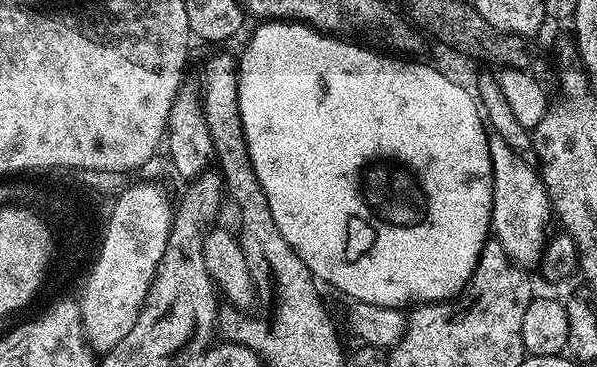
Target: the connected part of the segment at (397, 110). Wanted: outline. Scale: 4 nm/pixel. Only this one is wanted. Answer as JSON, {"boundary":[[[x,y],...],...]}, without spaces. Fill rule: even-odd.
{"boundary":[[[267,19],[256,25],[259,26],[248,39],[247,50],[237,57],[237,99],[243,142],[247,144],[247,154],[261,183],[261,191],[265,193],[273,223],[277,231],[281,231],[285,243],[289,243],[307,264],[312,277],[340,289],[345,296],[351,297],[352,302],[403,309],[412,303],[449,301],[460,296],[475,273],[475,264],[491,233],[493,187],[487,142],[489,133],[476,98],[471,93],[470,97],[453,78],[438,73],[431,65],[418,65],[415,59],[400,59],[395,55],[382,57],[366,44],[324,33],[301,21]]]}

